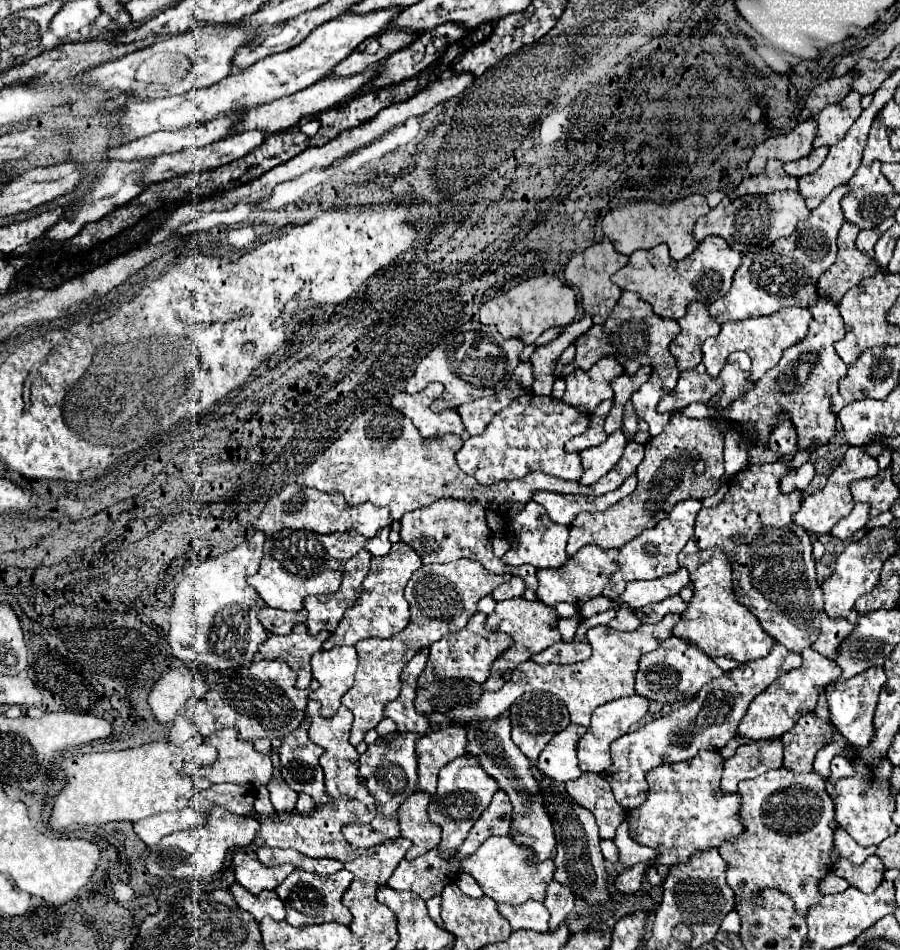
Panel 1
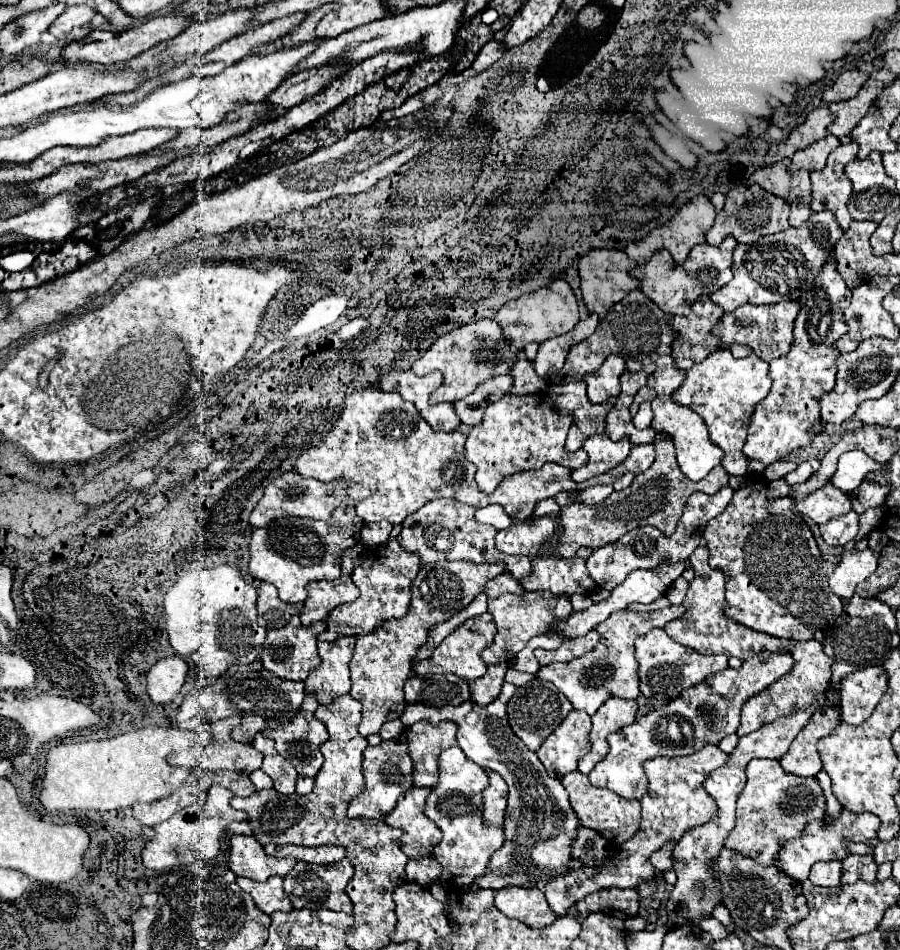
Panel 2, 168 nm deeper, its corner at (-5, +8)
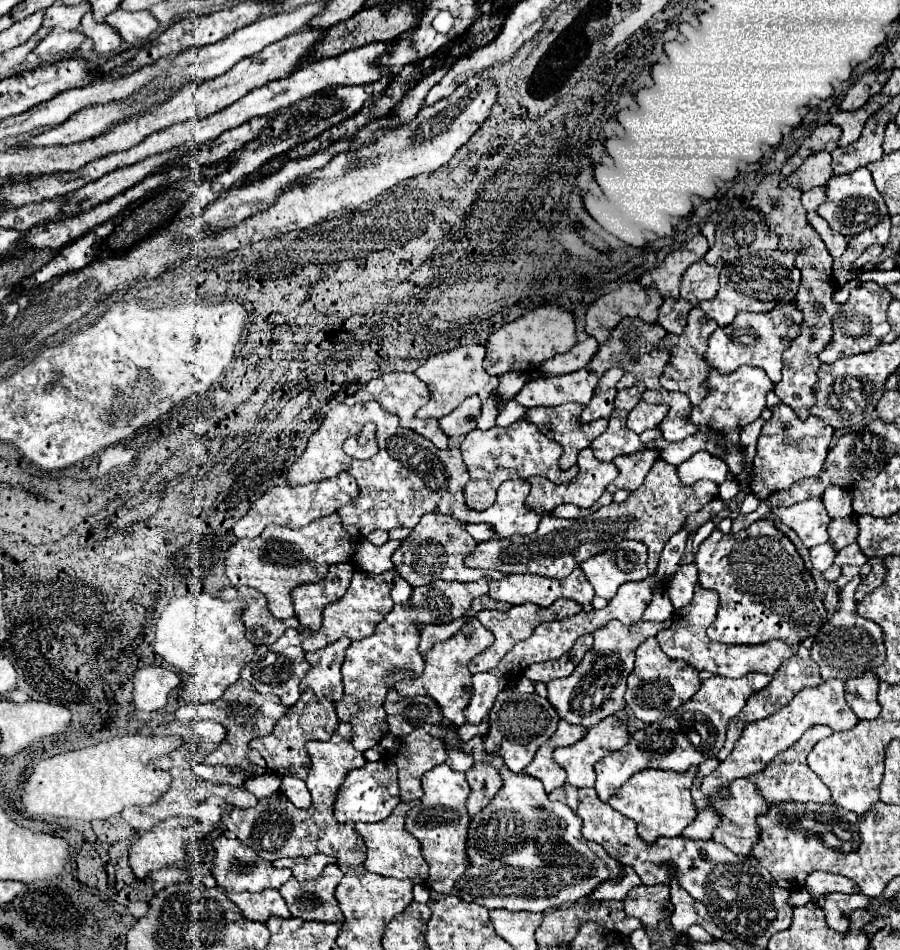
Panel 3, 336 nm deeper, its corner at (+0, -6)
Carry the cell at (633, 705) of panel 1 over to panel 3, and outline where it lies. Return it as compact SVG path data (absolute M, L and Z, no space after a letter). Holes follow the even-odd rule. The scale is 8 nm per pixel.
M608 716L600 724L592 726L588 730L588 734L584 736L584 740L580 740L580 742L576 742L572 746L566 746L566 748L556 748L554 758L566 770L570 784L574 784L578 788L592 788L594 786L594 778L596 778L594 776L594 764L598 760L602 760L602 756L606 756L608 752L626 746L628 740L630 740L630 734L628 734L626 724L618 716Z

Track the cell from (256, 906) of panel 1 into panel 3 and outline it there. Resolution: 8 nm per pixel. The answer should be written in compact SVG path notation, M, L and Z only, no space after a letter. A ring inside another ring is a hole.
M264 890L258 894L250 892L238 892L238 894L228 894L228 898L238 904L238 908L244 912L248 920L254 922L266 922L270 916L280 916L280 918L290 918L290 912L284 904L284 898L280 896L278 890Z

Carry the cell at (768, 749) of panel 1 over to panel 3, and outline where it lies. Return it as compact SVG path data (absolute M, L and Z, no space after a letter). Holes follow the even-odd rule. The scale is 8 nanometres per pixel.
M828 680L816 688L800 690L794 696L794 700L788 706L784 706L782 710L778 710L776 714L748 724L740 736L740 740L736 742L734 750L730 752L730 756L724 762L720 762L718 770L714 770L710 776L706 776L702 780L700 792L706 796L706 808L682 832L682 836L690 838L690 840L710 840L712 832L720 826L720 814L716 812L716 808L712 808L714 800L720 796L728 796L728 784L732 784L732 780L736 780L740 776L762 772L770 764L770 760L774 760L776 754L788 750L794 742L798 742L800 736L808 728L812 728L816 724L824 724L824 726L830 726L832 730L848 730L856 722L858 722L858 718L854 716L854 712L850 710L850 706L844 700L844 682L842 680Z

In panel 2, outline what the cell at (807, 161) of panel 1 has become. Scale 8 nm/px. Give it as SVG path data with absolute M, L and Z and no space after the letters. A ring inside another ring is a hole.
M829 134L827 138L817 140L817 142L813 142L811 146L807 146L803 150L797 150L795 156L791 158L789 170L795 172L795 170L805 168L809 172L815 172L815 170L825 168L825 162L827 162L829 152L835 150L839 144L841 144L841 140L837 136L833 136L833 134Z

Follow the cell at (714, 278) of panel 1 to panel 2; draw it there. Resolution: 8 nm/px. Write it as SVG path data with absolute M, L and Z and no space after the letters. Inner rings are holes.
M725 238L725 242L721 246L709 246L709 244L695 246L689 252L689 258L681 266L675 266L675 268L673 268L673 262L671 262L669 252L657 252L647 264L637 266L631 272L635 274L635 278L641 280L641 290L665 314L687 316L691 304L699 296L713 294L715 290L719 290L721 286L725 286L733 278L733 274L731 274L731 254L733 254L735 246L737 246L737 242L733 238Z

